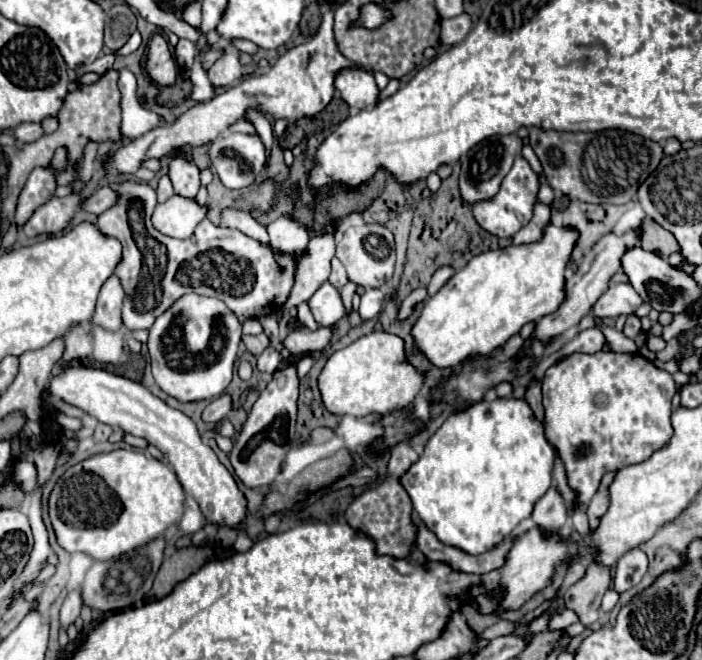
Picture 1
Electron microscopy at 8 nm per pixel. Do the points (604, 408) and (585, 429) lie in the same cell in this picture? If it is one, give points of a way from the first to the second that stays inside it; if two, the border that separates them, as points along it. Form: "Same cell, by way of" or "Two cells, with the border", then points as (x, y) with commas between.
Same cell, by way of (593, 417)

